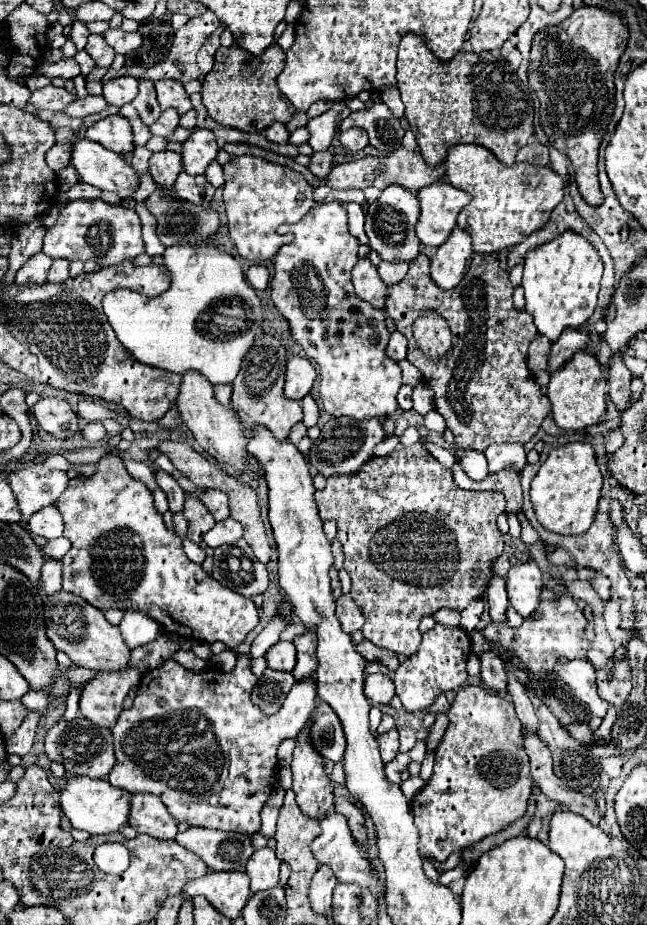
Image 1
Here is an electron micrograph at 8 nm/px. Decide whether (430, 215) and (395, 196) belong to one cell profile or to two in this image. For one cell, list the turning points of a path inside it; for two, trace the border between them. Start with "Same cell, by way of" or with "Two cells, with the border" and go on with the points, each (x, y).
Two cells, with the border (416, 195), (420, 204), (421, 211), (418, 219), (418, 224), (415, 228), (415, 232), (418, 236), (418, 239), (420, 240), (421, 246), (423, 247)

